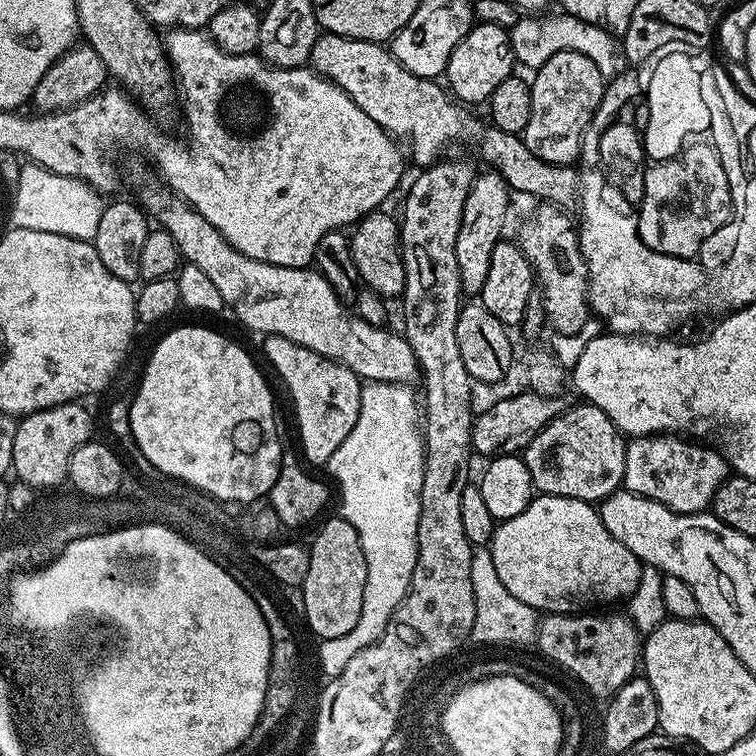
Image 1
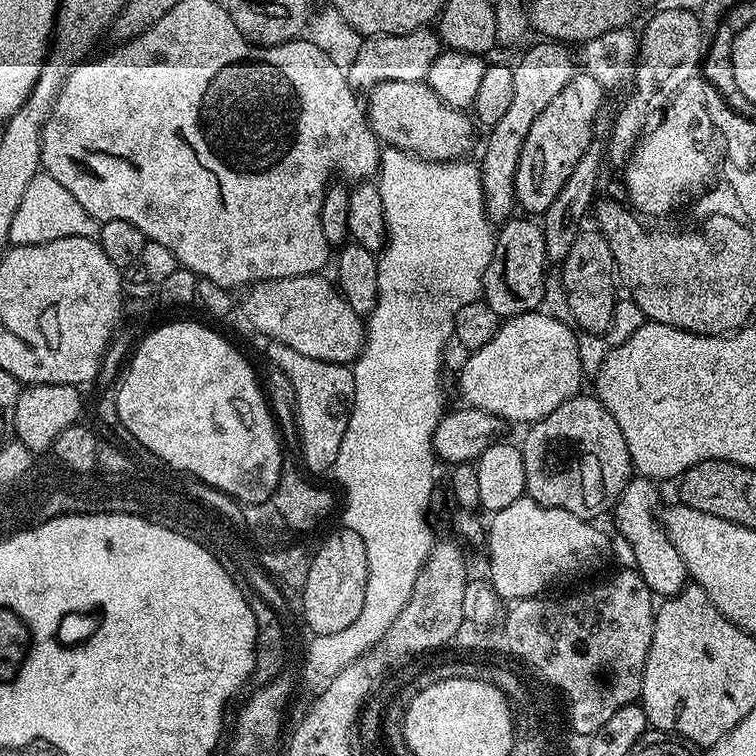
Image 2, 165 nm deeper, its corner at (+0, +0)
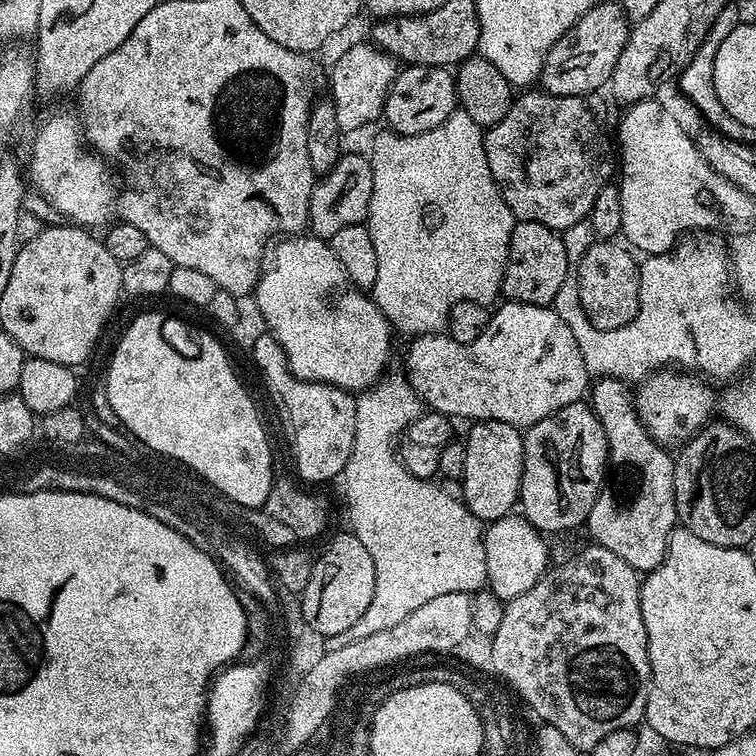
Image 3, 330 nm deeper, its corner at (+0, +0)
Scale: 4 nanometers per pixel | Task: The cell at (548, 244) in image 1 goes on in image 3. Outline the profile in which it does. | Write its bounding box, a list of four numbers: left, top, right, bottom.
[574,239,642,331]

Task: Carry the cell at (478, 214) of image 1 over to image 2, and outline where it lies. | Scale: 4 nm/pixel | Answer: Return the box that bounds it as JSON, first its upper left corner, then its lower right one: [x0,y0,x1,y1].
[478,42,578,222]

